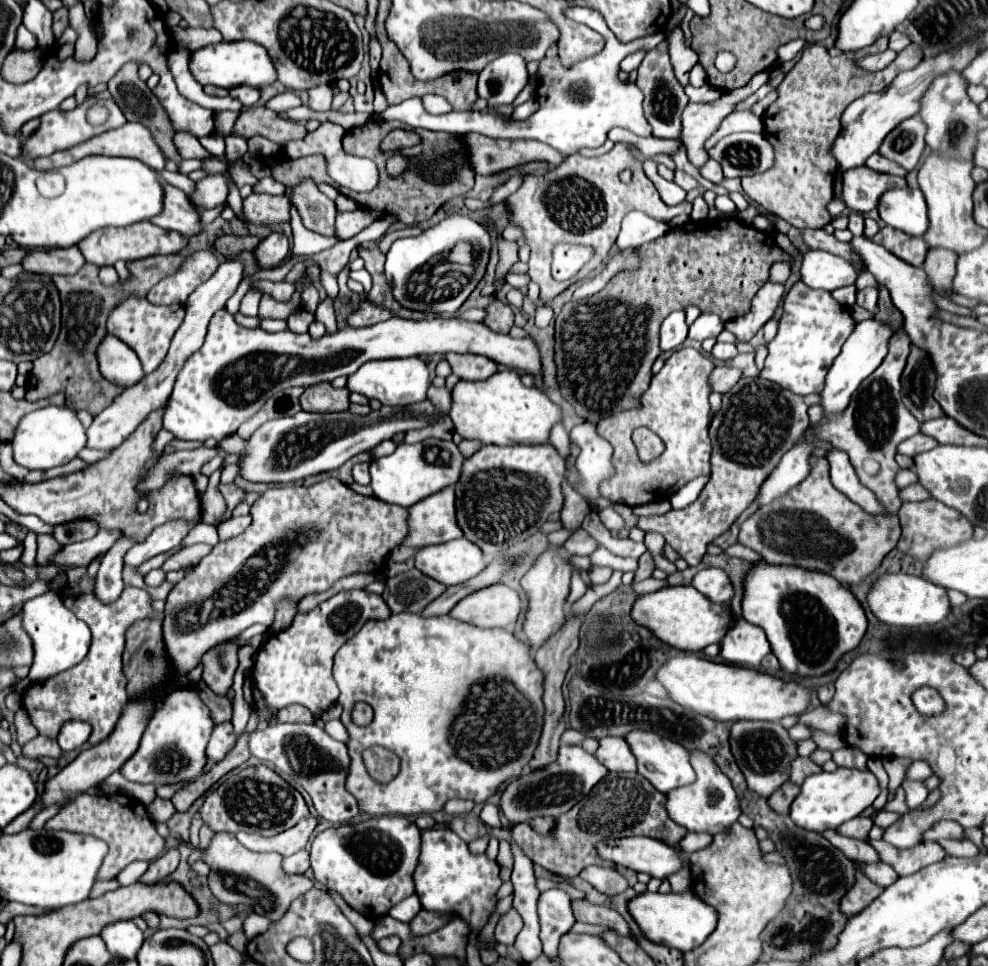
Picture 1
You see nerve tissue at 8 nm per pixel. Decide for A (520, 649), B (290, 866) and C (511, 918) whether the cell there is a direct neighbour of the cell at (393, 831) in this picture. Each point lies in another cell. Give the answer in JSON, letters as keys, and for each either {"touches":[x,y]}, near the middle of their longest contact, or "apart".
{"A":{"touches":[388,814]},"B":{"touches":[310,861]},"C":"apart"}

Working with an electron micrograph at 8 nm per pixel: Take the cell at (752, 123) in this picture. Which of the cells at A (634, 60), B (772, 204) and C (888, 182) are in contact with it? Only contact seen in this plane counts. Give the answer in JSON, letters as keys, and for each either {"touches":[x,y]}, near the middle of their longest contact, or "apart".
{"A":"apart","B":{"touches":[763,123]},"C":"apart"}

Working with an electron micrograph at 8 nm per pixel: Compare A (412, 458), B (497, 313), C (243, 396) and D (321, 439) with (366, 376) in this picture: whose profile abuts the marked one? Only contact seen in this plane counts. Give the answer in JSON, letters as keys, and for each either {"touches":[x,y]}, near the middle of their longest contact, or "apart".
{"A":"apart","B":"apart","C":{"touches":[385,358]},"D":{"touches":[404,405]}}

